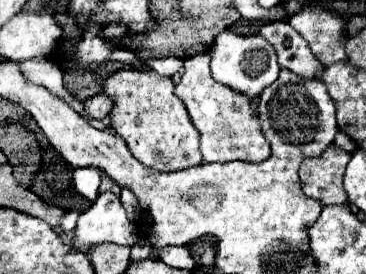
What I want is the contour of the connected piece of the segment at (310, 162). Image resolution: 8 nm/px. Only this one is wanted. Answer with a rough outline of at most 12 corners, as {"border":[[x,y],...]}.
{"border":[[330,145],[306,159],[299,176],[304,195],[342,205],[350,153]]}

